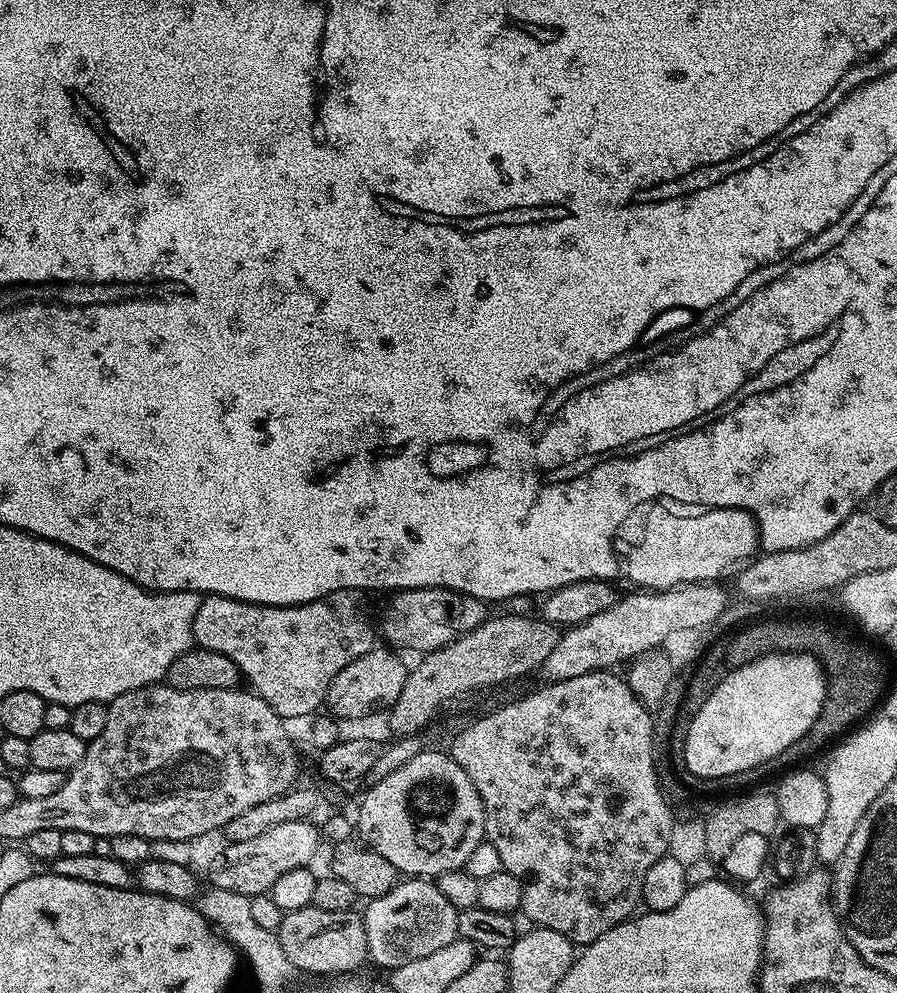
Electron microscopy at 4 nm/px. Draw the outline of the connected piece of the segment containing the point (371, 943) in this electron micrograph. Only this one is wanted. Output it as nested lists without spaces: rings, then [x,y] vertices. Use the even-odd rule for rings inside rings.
[[[428,878],[401,879],[390,891],[381,896],[373,896],[367,901],[368,909],[362,915],[366,926],[366,946],[368,960],[376,963],[383,970],[391,970],[398,966],[406,966],[406,962],[415,962],[418,958],[426,958],[426,954],[434,954],[434,950],[442,950],[442,946],[450,946],[458,932],[458,909],[446,902],[436,884]]]

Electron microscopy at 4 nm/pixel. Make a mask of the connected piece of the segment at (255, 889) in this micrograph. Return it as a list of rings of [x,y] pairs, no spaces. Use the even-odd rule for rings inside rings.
[[[308,820],[282,822],[271,826],[248,842],[227,843],[222,854],[210,865],[211,883],[222,890],[234,890],[234,894],[246,897],[271,893],[274,882],[286,874],[286,870],[309,867],[322,843],[319,827]]]

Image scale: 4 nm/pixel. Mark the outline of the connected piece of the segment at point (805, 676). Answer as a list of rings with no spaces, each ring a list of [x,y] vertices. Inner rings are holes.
[[[769,652],[722,678],[710,698],[706,698],[706,702],[702,702],[702,706],[687,721],[685,766],[704,780],[720,782],[741,772],[763,769],[763,764],[771,765],[776,757],[785,755],[789,748],[795,748],[824,709],[826,677],[821,661],[814,657],[807,652]]]

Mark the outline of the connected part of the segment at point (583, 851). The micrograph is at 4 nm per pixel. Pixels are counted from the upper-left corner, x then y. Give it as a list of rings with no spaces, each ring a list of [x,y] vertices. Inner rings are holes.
[[[612,670],[582,674],[569,680],[553,680],[545,683],[545,688],[536,688],[518,700],[512,700],[501,708],[485,714],[481,720],[468,724],[452,740],[450,755],[474,782],[484,803],[484,834],[502,857],[503,871],[514,874],[522,882],[523,915],[528,915],[537,928],[558,930],[576,946],[587,946],[597,940],[606,930],[618,926],[637,911],[641,903],[642,882],[646,870],[658,862],[658,858],[669,855],[668,843],[674,819],[670,806],[662,798],[658,778],[655,776],[654,761],[651,757],[652,715],[653,713],[638,702],[630,690],[627,679],[616,677]]]

